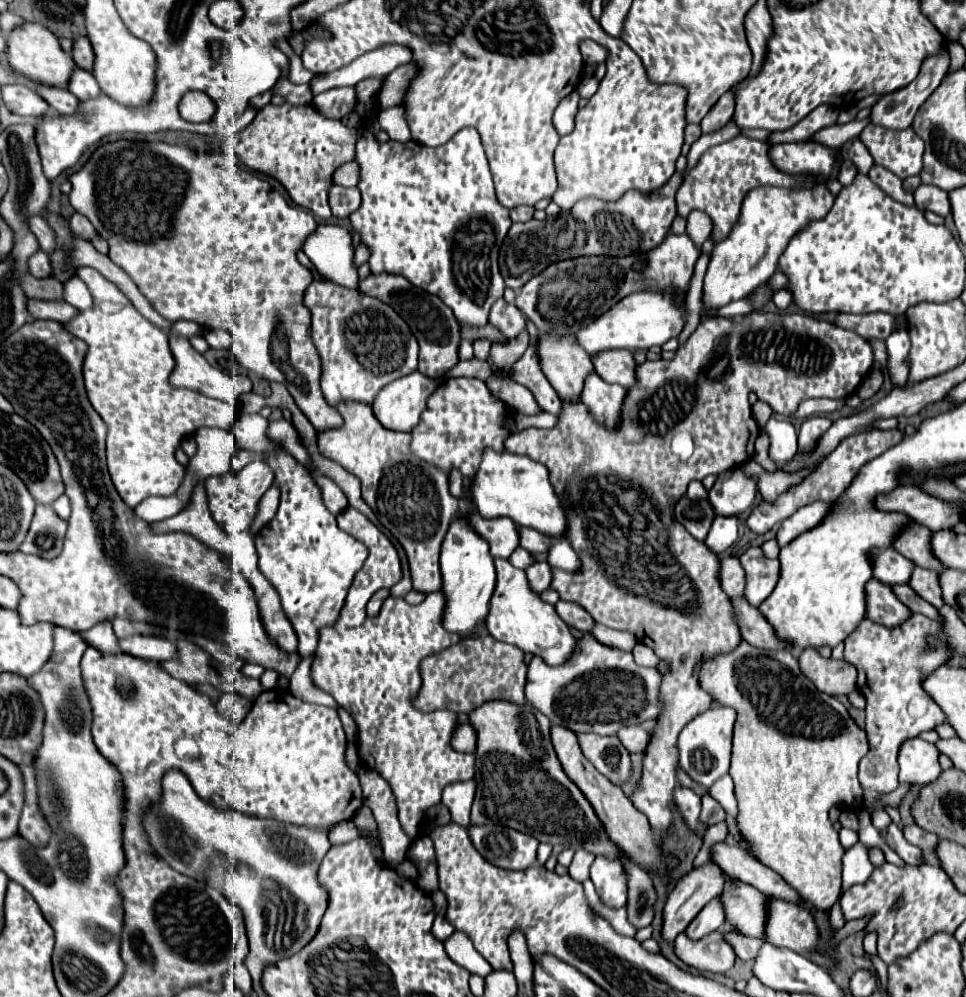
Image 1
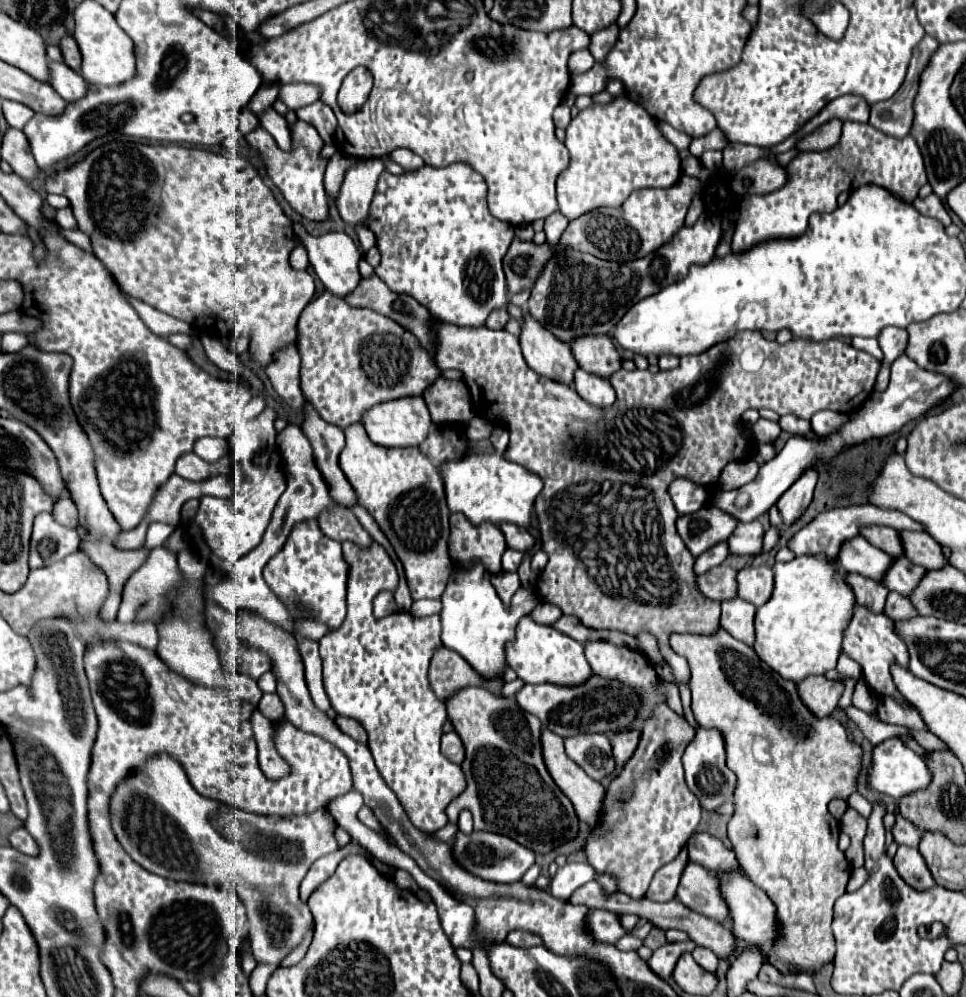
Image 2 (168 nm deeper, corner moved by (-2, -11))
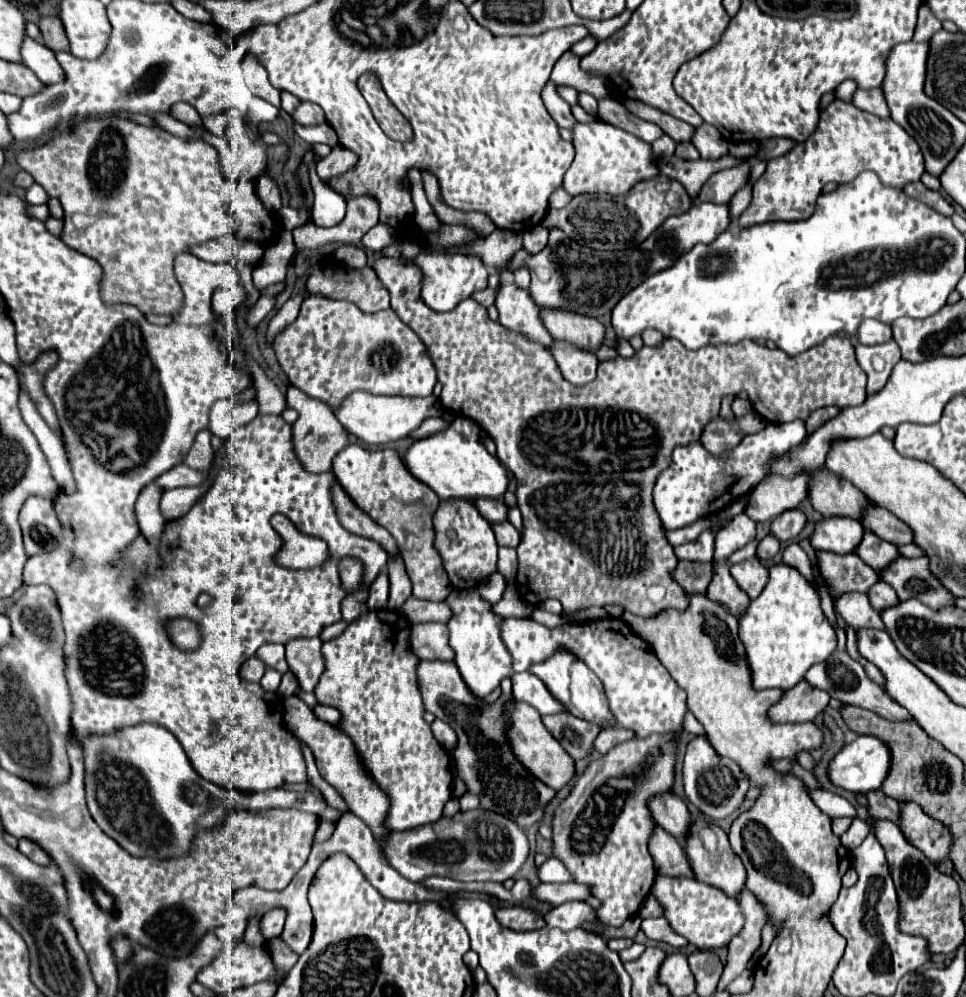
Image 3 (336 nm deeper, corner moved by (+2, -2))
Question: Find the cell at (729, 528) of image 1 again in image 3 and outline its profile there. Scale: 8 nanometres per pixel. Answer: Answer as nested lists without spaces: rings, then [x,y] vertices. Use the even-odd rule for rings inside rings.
[[[711,531],[701,533],[697,541],[675,547],[675,555],[687,561],[713,561],[713,551],[715,551],[715,535]]]

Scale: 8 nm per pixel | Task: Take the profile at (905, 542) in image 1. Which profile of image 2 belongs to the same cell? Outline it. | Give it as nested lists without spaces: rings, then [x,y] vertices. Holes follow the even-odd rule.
[[[863,526],[861,536],[865,536],[873,546],[881,548],[891,556],[903,556],[903,546],[899,540],[899,532],[889,526]]]

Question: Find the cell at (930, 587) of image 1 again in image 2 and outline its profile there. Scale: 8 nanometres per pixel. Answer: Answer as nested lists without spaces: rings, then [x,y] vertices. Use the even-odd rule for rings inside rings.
[[[899,556],[891,564],[891,570],[887,572],[887,578],[883,580],[883,584],[885,584],[887,590],[909,596],[913,586],[917,586],[919,580],[923,578],[923,574],[925,574],[925,570],[921,566],[915,566],[905,556]]]

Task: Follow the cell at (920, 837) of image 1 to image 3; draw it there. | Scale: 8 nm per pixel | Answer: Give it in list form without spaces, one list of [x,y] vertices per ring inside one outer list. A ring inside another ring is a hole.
[[[881,789],[867,793],[869,801],[869,813],[873,819],[887,819],[893,823],[899,823],[899,801],[887,797]]]

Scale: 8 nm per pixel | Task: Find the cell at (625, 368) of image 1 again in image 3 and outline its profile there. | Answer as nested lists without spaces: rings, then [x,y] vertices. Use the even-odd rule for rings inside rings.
[[[541,309],[541,319],[557,341],[567,341],[583,351],[597,351],[605,339],[605,327],[593,317],[579,317],[575,313],[555,313]]]

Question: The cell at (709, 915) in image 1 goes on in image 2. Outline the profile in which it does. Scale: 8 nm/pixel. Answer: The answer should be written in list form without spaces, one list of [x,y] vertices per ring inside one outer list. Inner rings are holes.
[[[695,946],[695,950],[693,950],[691,954],[693,954],[695,962],[697,962],[699,966],[703,966],[703,970],[707,970],[707,972],[711,972],[711,974],[715,974],[715,972],[717,972],[717,966],[719,966],[719,958],[717,958],[717,956],[715,956],[711,950]]]

